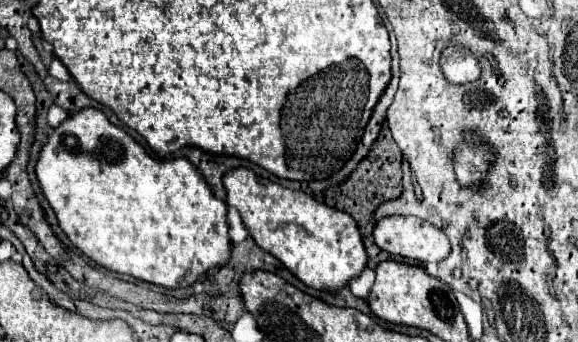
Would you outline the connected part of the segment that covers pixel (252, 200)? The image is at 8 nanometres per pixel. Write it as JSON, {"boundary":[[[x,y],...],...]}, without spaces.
{"boundary":[[[244,167],[228,171],[224,175],[224,187],[228,193],[228,199],[226,199],[228,205],[232,205],[240,211],[242,221],[244,221],[246,229],[250,231],[250,237],[254,239],[254,243],[258,243],[260,249],[270,251],[270,255],[274,255],[278,261],[282,261],[284,267],[296,279],[300,279],[306,287],[312,287],[318,291],[338,293],[354,277],[358,277],[364,271],[368,257],[366,257],[366,251],[362,245],[362,235],[358,231],[356,221],[350,215],[346,215],[344,211],[334,211],[332,207],[318,203],[314,197],[310,197],[302,191],[284,189],[282,185],[272,183],[268,179],[262,179]]]}

